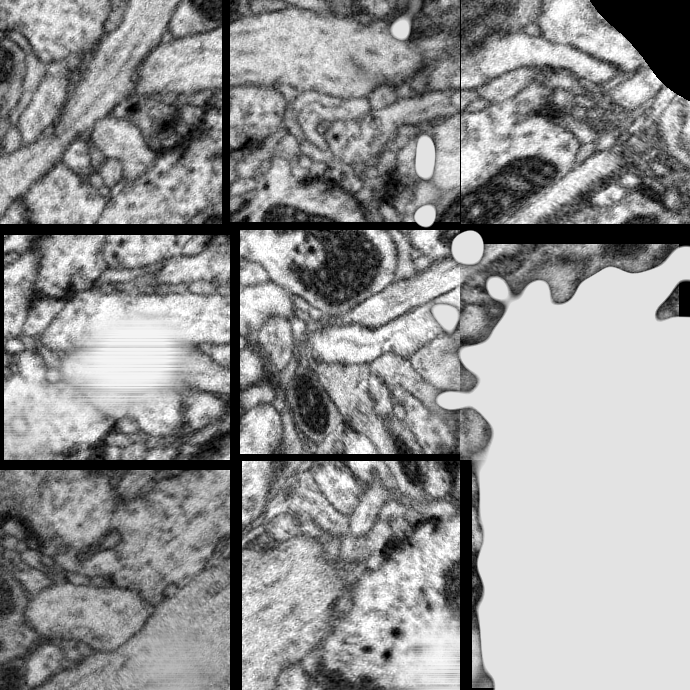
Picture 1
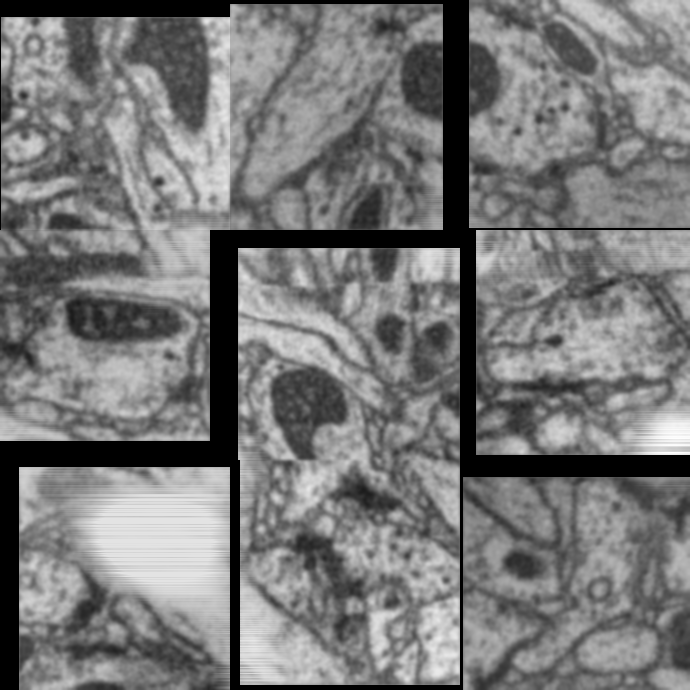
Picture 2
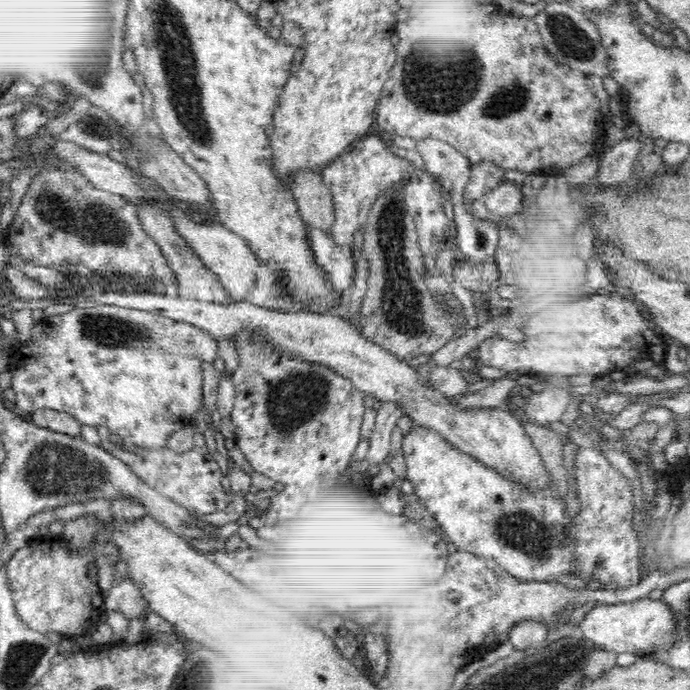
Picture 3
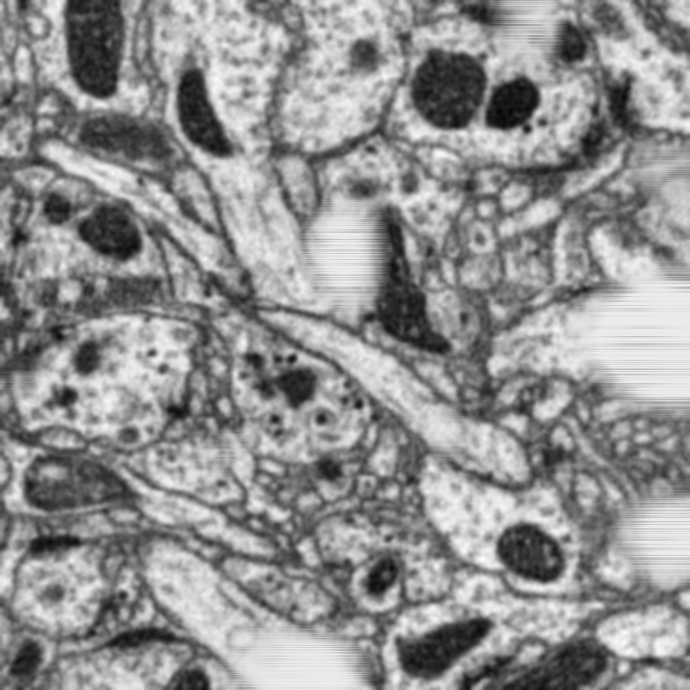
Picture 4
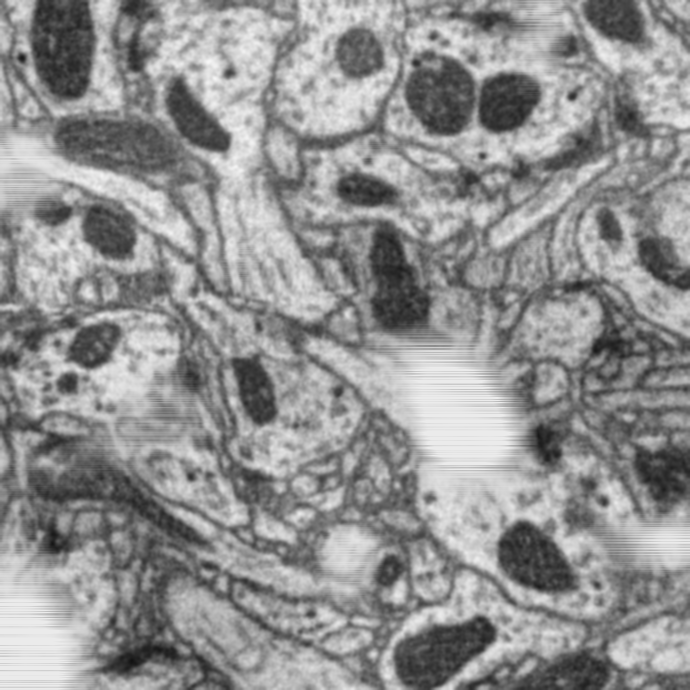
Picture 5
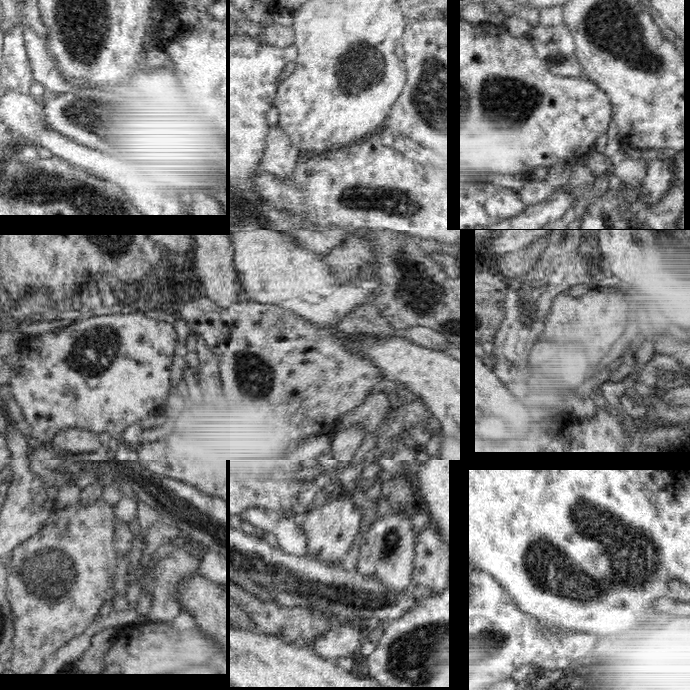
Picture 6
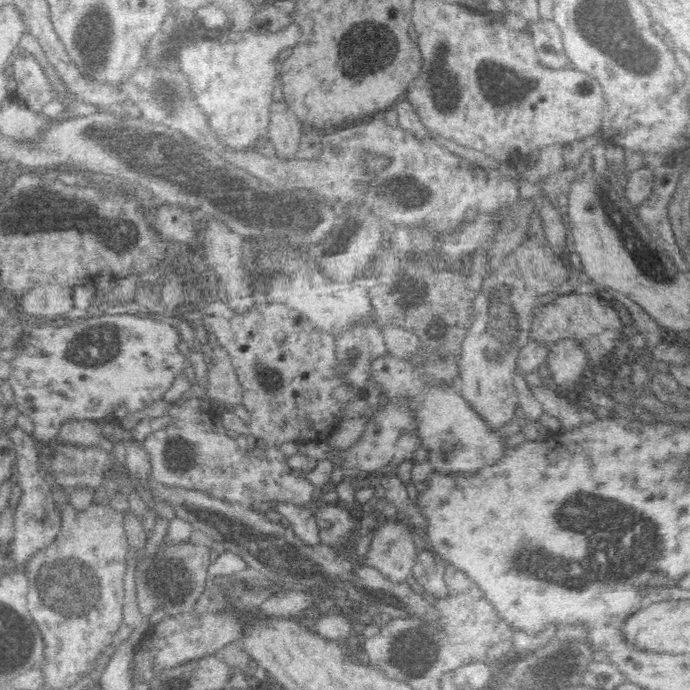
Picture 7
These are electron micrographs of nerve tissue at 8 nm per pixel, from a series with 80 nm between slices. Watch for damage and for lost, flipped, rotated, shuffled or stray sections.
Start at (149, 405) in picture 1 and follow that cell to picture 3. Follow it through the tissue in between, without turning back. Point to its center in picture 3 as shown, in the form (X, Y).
(544, 408)

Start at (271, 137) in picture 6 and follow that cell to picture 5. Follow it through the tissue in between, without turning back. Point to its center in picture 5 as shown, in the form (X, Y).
(282, 145)

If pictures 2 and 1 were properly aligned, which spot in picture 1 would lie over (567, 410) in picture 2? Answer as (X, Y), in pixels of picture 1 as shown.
(183, 438)

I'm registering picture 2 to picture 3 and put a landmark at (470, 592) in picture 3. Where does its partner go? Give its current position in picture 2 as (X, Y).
(482, 624)

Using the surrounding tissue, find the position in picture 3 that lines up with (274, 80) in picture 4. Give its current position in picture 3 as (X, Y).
(271, 96)

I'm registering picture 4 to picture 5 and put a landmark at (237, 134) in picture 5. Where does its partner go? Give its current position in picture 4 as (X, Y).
(246, 145)

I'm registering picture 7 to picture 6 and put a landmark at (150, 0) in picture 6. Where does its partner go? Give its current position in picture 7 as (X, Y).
(154, 13)

